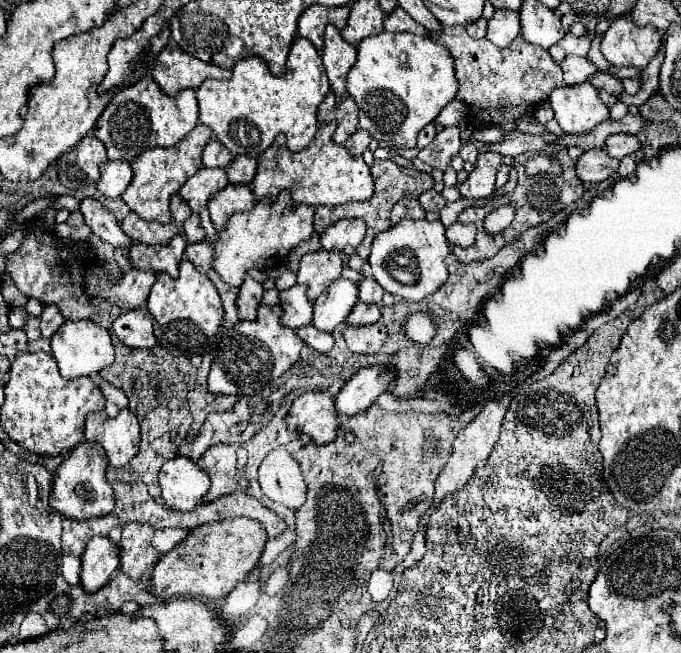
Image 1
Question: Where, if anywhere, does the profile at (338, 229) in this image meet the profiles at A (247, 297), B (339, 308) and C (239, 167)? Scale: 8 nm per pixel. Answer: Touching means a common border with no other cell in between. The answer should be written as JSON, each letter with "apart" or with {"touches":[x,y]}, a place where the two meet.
{"A":"apart","B":"apart","C":"apart"}

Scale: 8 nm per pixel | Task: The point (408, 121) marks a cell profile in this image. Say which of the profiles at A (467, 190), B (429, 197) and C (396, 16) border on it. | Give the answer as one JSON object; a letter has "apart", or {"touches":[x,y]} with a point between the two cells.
{"A":"apart","B":"apart","C":{"touches":[405,31]}}

